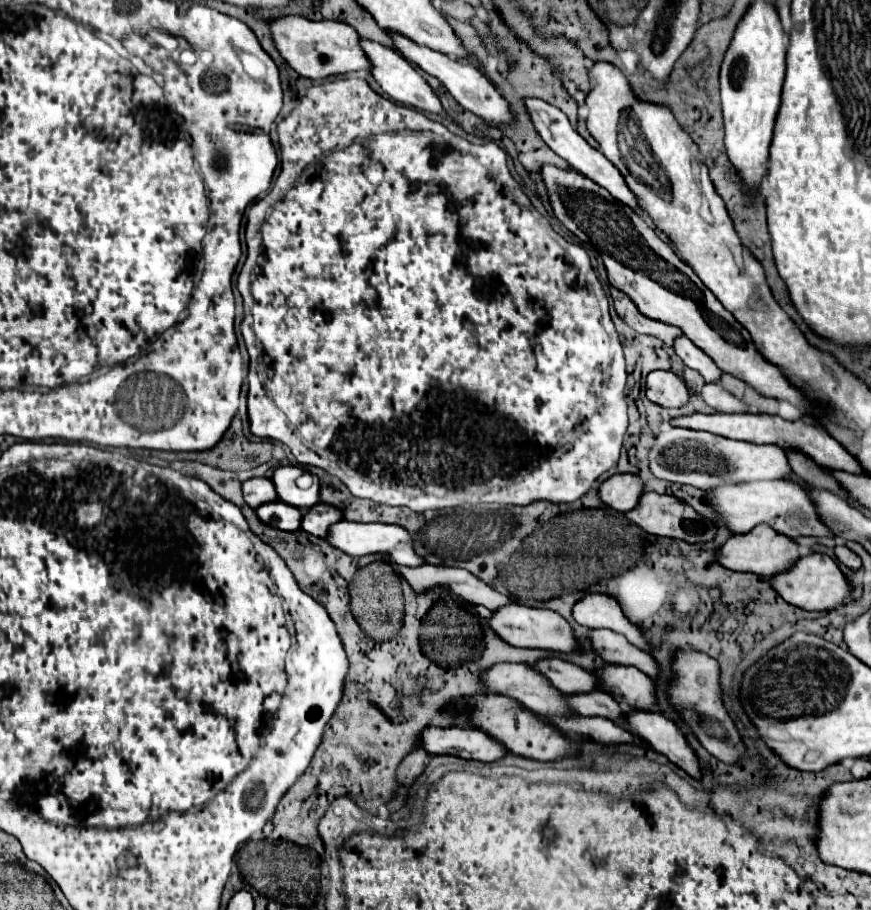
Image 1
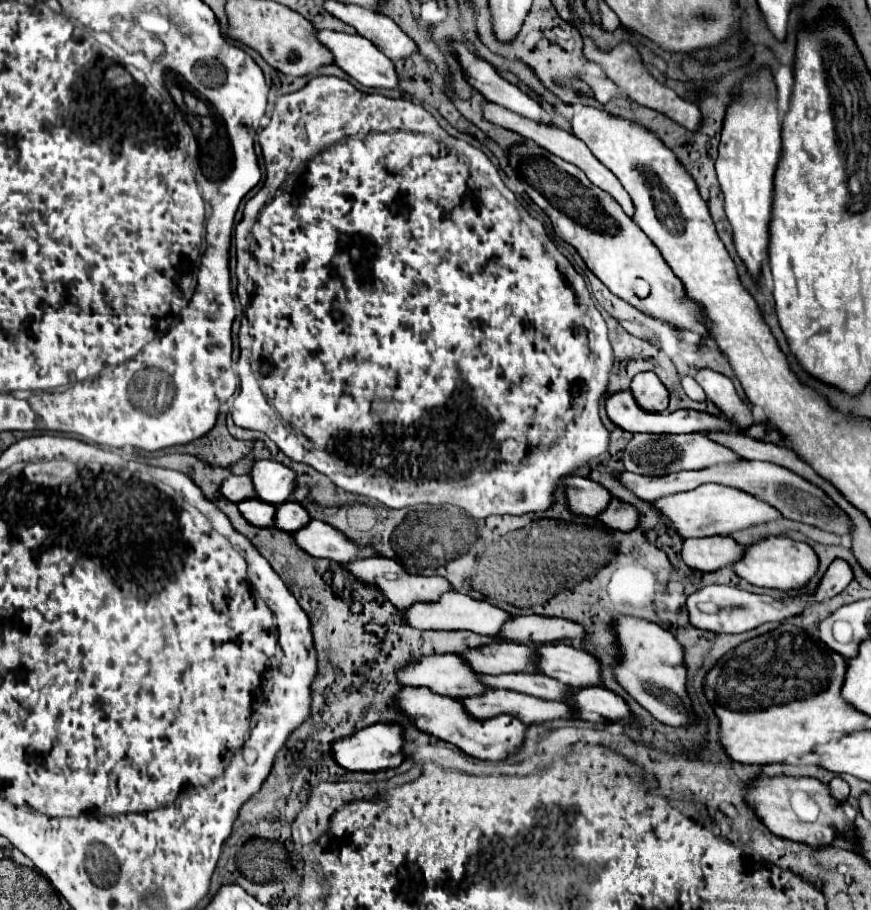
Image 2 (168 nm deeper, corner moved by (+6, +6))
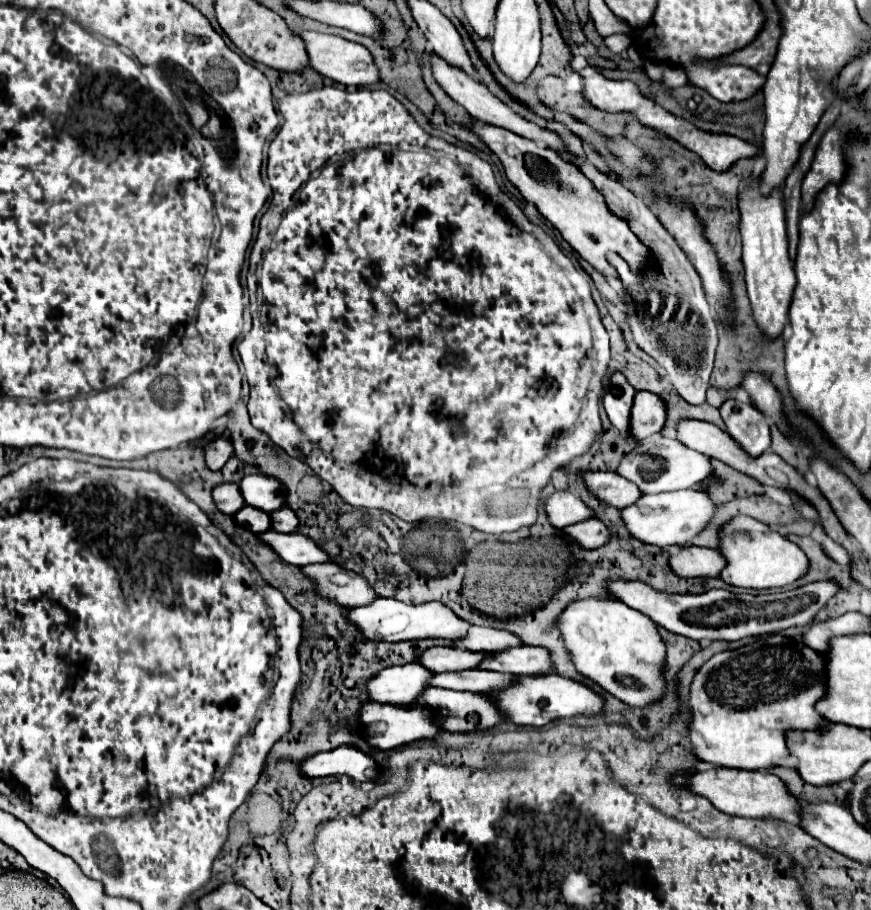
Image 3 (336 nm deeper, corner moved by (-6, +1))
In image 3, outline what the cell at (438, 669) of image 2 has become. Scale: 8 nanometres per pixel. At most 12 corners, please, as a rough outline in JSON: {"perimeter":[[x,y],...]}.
{"perimeter":[[418,662],[384,668],[366,682],[368,702],[410,704],[432,672]]}

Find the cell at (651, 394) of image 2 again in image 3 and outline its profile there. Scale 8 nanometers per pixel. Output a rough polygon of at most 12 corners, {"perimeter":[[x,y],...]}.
{"perimeter":[[636,392],[630,436],[640,442],[662,430],[666,406]]}

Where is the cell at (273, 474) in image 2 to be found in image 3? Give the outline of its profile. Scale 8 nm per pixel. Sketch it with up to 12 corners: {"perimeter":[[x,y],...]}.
{"perimeter":[[272,476],[238,482],[248,506],[274,512],[284,506],[284,486]]}

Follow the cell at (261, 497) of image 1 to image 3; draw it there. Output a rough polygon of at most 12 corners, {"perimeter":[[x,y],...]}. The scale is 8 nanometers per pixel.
{"perimeter":[[218,484],[212,500],[220,512],[236,514],[244,498],[236,484]]}

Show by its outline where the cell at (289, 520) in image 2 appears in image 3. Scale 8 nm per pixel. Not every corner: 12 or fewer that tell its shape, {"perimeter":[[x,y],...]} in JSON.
{"perimeter":[[286,506],[272,512],[272,530],[296,532],[296,514]]}

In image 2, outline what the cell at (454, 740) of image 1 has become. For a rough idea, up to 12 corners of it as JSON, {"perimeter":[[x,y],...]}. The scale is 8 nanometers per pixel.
{"perimeter":[[376,723],[332,745],[348,771],[406,759],[404,729]]}

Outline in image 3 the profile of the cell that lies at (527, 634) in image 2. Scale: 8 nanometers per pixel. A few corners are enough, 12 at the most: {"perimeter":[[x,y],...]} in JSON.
{"perimeter":[[472,626],[452,646],[488,652],[518,646],[506,630]]}

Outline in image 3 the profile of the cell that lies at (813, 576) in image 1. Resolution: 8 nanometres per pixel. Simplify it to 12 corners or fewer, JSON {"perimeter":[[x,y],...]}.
{"perimeter":[[736,516],[720,534],[720,580],[782,588],[808,572],[804,552]]}

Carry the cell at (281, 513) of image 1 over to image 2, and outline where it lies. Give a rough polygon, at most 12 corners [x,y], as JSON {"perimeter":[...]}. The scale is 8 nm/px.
{"perimeter":[[256,497],[238,503],[244,519],[256,527],[274,527],[276,505]]}

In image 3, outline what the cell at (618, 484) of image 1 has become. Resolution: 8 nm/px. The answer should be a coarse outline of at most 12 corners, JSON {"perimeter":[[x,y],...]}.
{"perimeter":[[554,492],[542,506],[558,530],[592,518],[592,510],[570,492]]}

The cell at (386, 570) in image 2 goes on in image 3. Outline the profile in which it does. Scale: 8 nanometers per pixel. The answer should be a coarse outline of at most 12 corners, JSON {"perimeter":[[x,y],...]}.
{"perimeter":[[308,564],[302,572],[318,596],[340,606],[378,598],[360,574],[338,564]]}

